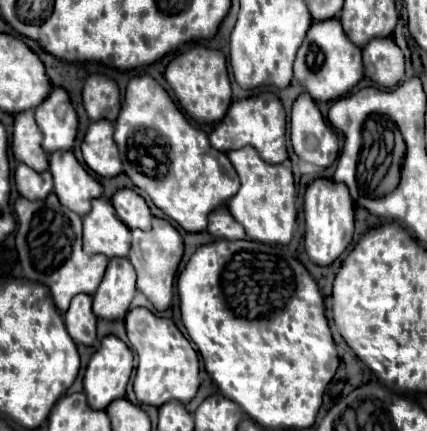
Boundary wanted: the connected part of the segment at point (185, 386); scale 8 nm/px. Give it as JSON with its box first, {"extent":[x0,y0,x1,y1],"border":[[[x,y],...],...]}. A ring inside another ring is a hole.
{"extent":[126,307,200,407],"border":[[[144,307],[128,311],[126,319],[126,331],[128,339],[138,353],[138,369],[134,377],[134,393],[140,403],[160,407],[172,399],[180,403],[188,403],[194,399],[200,377],[198,377],[198,355],[192,349],[190,341],[178,331],[172,319],[156,317]]]}

